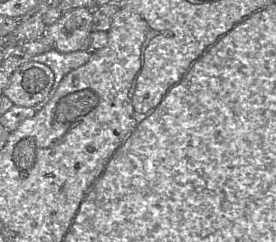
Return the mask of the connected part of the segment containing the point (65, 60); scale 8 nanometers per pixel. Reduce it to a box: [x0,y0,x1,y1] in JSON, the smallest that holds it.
[31,50,91,98]

